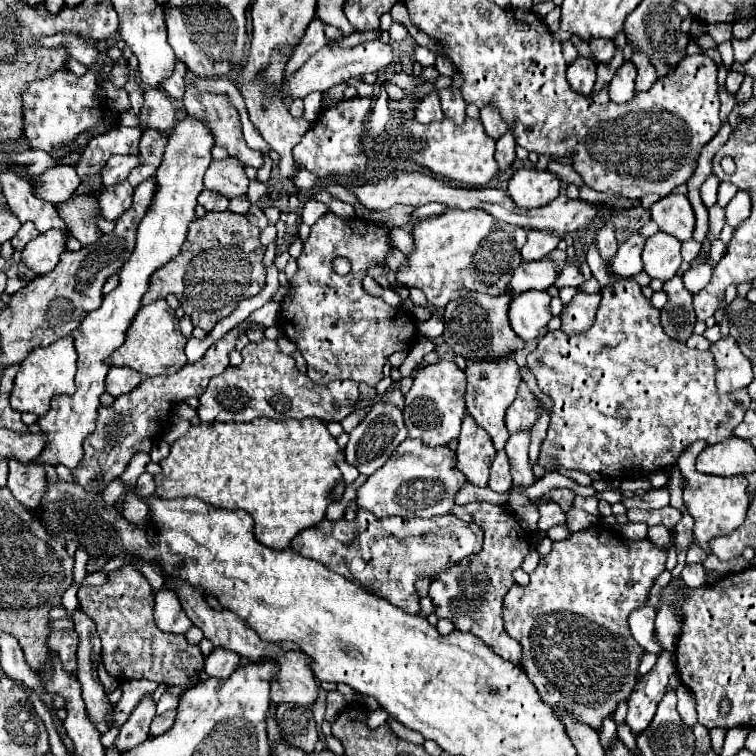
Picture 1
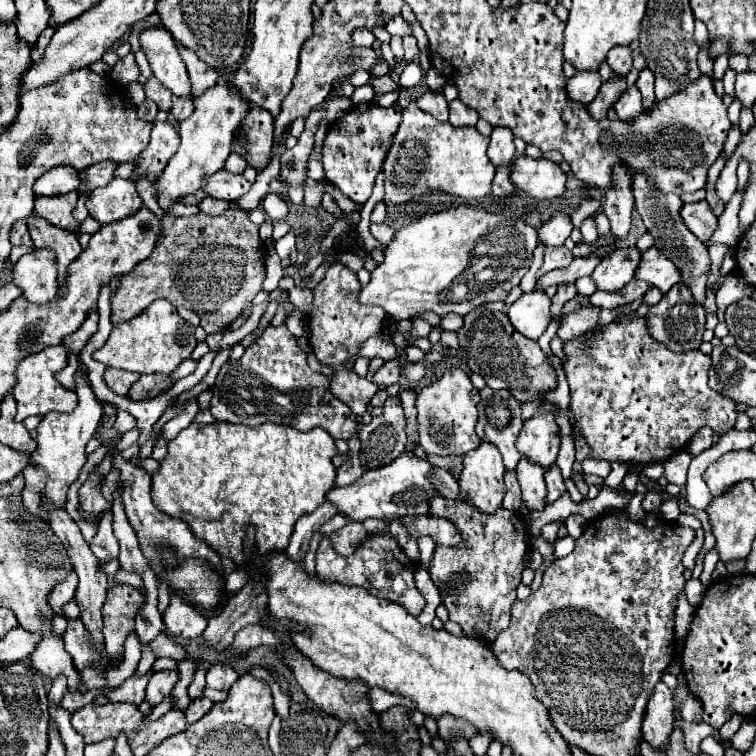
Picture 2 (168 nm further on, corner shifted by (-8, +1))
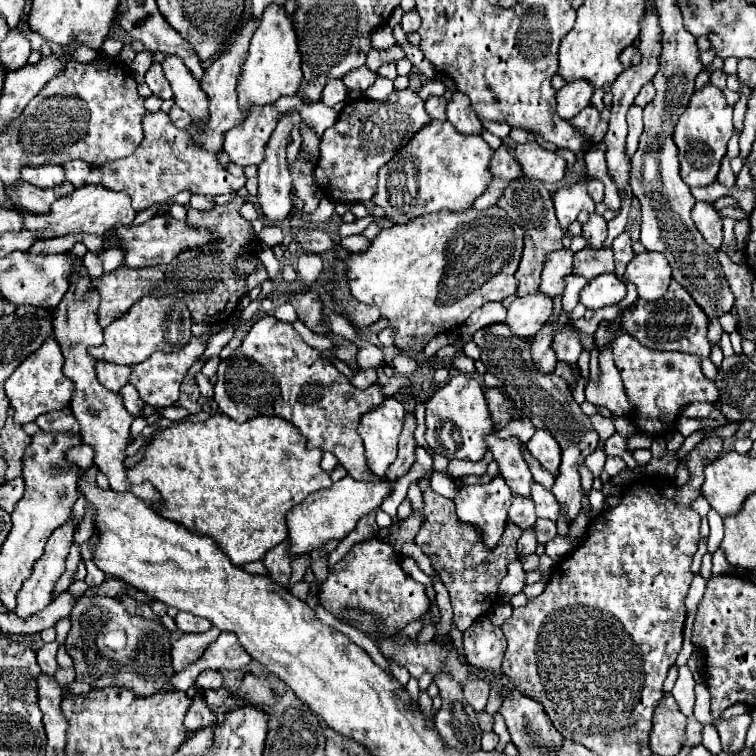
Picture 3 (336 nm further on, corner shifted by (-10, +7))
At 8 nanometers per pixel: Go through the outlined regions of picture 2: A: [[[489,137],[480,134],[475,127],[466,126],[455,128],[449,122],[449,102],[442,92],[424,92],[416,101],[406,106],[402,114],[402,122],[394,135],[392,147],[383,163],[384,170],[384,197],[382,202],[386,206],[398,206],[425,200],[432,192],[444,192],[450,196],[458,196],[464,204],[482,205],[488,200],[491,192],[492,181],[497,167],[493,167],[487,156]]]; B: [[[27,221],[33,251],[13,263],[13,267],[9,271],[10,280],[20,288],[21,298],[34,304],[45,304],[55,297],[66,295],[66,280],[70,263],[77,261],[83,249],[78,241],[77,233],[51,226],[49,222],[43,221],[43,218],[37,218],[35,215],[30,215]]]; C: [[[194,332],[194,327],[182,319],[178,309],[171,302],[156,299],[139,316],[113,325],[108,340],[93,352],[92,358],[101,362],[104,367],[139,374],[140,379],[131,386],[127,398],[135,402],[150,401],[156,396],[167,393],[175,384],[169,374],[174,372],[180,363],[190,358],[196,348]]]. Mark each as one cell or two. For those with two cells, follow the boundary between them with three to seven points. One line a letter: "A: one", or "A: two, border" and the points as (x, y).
A: two, border (415, 101), (423, 111), (433, 115), (440, 121), (448, 121)
B: two, border (33, 249), (49, 248), (53, 252), (57, 296)
C: two, border (140, 375), (142, 373), (154, 372), (168, 375)

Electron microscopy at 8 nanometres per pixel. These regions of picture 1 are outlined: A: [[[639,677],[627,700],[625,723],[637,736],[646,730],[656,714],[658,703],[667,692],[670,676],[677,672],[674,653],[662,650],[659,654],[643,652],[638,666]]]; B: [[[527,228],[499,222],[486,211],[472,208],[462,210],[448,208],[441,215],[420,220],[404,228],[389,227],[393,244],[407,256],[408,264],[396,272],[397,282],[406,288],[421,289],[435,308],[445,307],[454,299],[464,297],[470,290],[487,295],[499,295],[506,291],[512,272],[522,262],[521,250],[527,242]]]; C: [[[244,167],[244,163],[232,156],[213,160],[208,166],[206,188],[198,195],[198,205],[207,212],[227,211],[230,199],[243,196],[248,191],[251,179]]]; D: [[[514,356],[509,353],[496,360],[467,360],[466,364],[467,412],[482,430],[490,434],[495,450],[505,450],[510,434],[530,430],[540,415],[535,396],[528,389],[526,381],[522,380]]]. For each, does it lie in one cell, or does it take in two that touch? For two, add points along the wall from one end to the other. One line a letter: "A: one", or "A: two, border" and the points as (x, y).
A: two, border (657, 654), (653, 666), (639, 676)
B: two, border (411, 226), (414, 248), (406, 255)
C: two, border (206, 188), (216, 190), (229, 200)
D: two, border (523, 380), (517, 386), (515, 397), (504, 411), (504, 424), (510, 433)

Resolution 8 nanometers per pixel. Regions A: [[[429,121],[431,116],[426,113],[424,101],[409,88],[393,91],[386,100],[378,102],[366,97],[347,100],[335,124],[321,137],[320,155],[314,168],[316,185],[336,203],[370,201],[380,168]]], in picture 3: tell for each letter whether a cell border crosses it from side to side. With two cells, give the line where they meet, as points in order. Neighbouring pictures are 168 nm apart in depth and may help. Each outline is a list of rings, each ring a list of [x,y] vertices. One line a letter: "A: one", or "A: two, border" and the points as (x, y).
A: one

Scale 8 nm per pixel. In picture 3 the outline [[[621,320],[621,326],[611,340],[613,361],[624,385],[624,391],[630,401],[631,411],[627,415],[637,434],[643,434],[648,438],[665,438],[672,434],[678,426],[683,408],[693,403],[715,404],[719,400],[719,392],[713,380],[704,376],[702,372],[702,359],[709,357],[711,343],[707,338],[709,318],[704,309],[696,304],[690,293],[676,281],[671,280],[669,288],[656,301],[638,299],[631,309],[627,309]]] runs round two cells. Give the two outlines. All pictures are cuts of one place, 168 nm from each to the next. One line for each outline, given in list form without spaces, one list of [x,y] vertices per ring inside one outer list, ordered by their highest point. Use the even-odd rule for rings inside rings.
[[[674,279],[671,280],[662,298],[656,301],[638,299],[623,316],[618,331],[628,332],[650,349],[697,354],[701,359],[711,354],[712,344],[707,338],[708,315],[700,305],[696,304],[690,293]]]
[[[618,331],[610,345],[614,365],[630,401],[631,411],[627,417],[638,430],[637,434],[667,439],[677,430],[683,408],[693,403],[715,404],[719,400],[716,385],[704,376],[702,359],[697,354],[650,349],[626,331]]]

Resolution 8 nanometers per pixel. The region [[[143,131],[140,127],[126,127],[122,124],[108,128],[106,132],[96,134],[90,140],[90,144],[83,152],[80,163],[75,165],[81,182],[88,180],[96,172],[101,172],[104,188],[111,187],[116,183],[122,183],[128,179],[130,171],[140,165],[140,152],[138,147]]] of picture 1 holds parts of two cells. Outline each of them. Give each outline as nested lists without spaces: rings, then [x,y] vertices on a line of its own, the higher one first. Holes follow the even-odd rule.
[[[122,124],[96,134],[83,152],[80,163],[75,165],[81,182],[96,172],[101,172],[110,157],[119,153],[137,152],[143,131],[140,127],[126,127]]]
[[[140,152],[119,153],[110,157],[101,170],[104,188],[111,187],[116,183],[122,183],[128,179],[130,171],[140,165]]]

